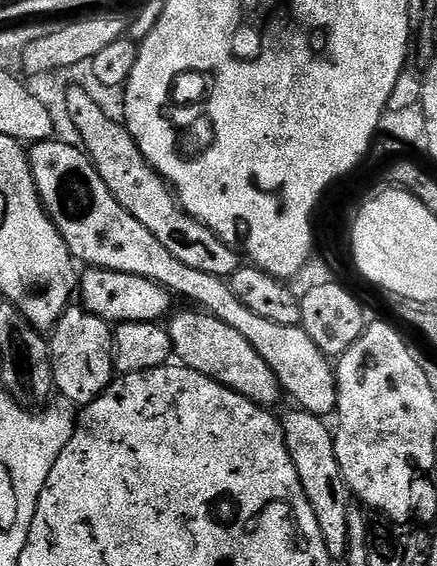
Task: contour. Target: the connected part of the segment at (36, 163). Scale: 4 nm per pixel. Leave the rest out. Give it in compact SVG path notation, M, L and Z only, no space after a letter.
M51 138L35 143L29 149L28 155L38 196L52 218L56 230L60 230L75 261L82 263L83 260L83 265L91 268L107 268L148 278L161 288L168 289L175 297L183 296L184 299L191 300L194 303L191 305L207 312L209 316L220 318L224 326L232 326L232 330L237 330L243 338L248 338L248 346L252 346L252 350L256 350L256 354L260 354L260 358L268 362L283 393L287 397L290 395L294 399L293 403L303 412L311 412L314 416L326 418L329 417L329 412L331 415L335 411L338 403L335 365L331 357L325 356L320 346L316 346L316 342L308 338L301 326L280 326L276 322L268 322L268 318L259 318L257 314L252 314L252 310L248 310L248 306L244 306L244 302L240 302L240 298L236 298L236 294L232 294L229 283L223 277L203 274L201 270L195 270L193 266L187 266L177 258L172 258L172 254L168 254L168 250L164 250L164 246L160 246L160 242L156 242L156 238L152 238L152 234L148 234L148 230L144 230L144 226L140 226L140 222L136 222L136 218L132 218L132 214L128 214L128 210L124 210L124 206L120 206L116 198L112 198L112 190L104 186L104 178L96 174L93 162L81 147L73 148L70 144L61 144L58 138Z

